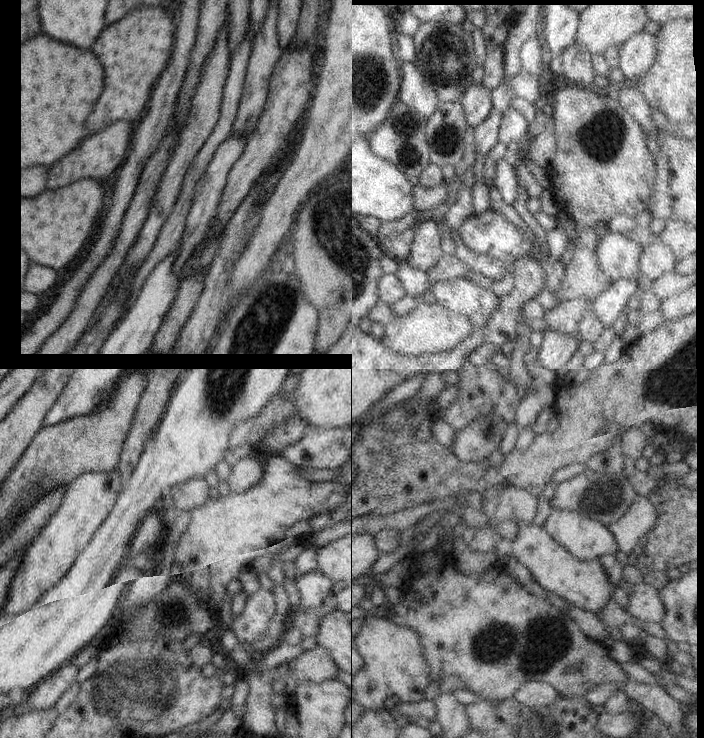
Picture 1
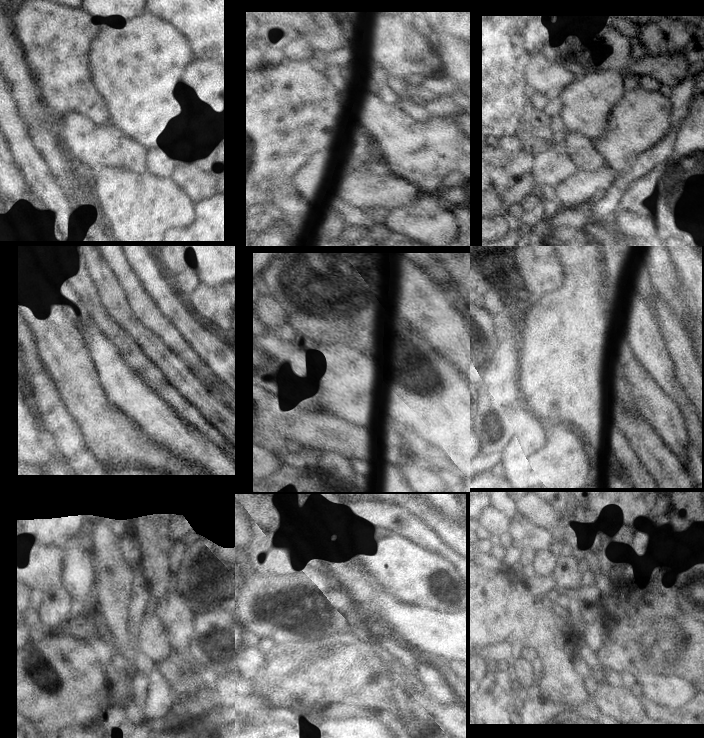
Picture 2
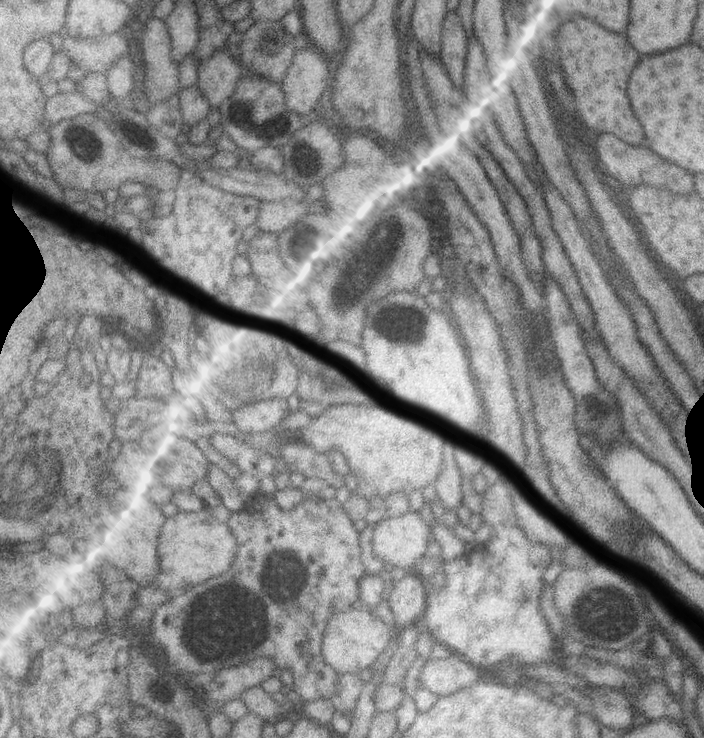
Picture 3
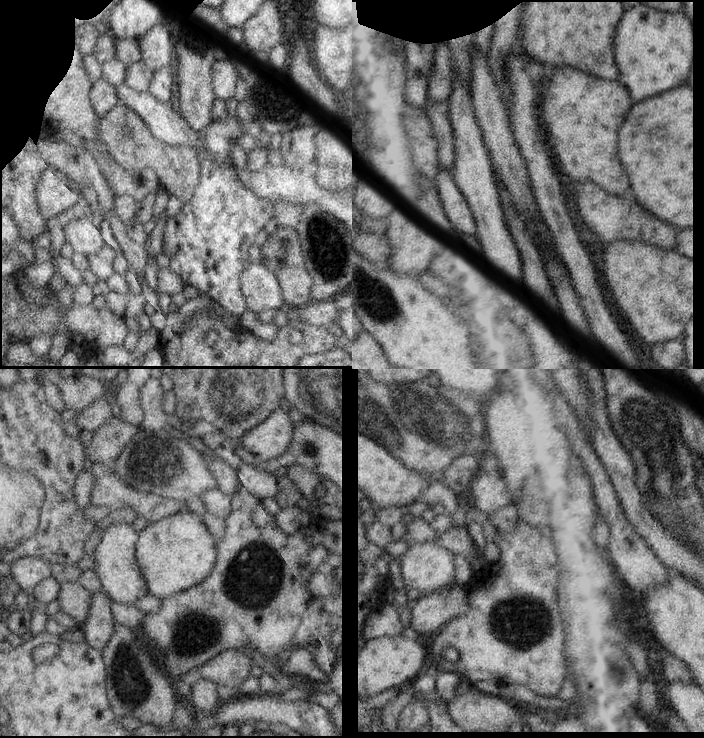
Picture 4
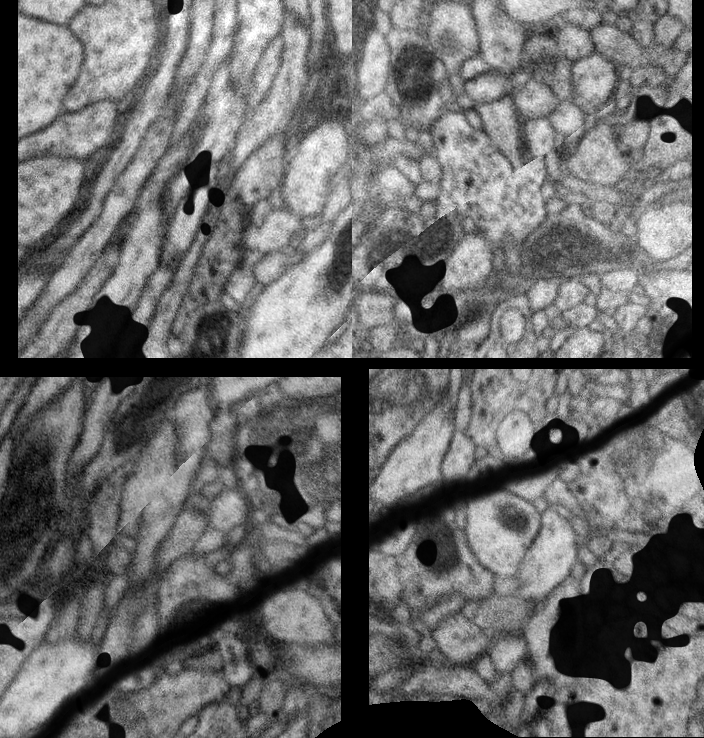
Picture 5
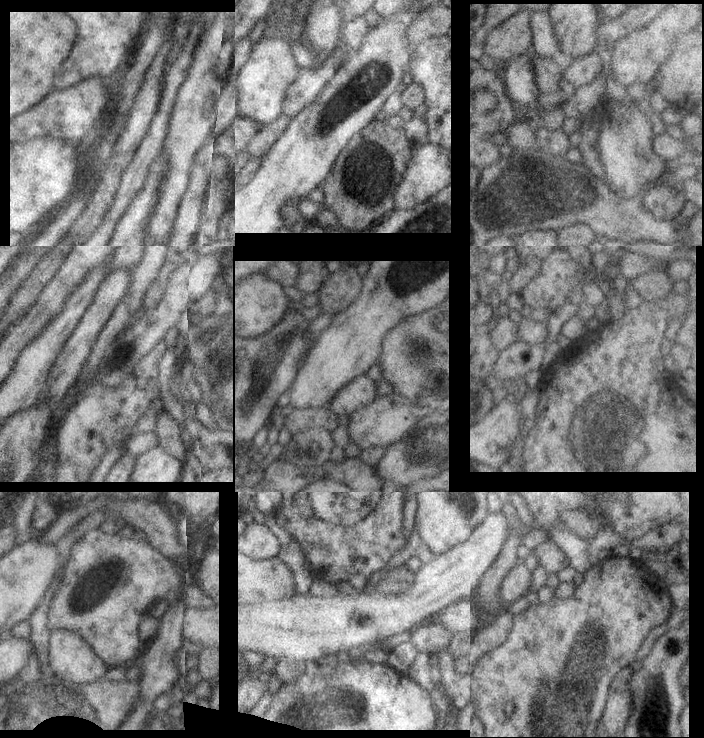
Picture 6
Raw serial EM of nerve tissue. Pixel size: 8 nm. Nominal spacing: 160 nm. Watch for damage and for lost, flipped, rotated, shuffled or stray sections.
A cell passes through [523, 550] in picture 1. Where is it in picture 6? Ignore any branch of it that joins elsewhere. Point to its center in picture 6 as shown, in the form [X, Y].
[453, 508]

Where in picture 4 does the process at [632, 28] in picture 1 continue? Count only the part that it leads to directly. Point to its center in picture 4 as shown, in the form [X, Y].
[156, 48]

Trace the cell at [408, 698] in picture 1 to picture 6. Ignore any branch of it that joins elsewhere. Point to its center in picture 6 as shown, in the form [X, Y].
[243, 581]

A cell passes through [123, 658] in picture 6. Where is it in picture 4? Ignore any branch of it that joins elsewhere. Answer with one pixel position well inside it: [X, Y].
[509, 634]

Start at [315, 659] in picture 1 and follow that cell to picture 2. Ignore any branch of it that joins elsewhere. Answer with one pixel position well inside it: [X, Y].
[366, 189]

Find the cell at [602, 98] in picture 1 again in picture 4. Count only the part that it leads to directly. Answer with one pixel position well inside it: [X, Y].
[131, 143]

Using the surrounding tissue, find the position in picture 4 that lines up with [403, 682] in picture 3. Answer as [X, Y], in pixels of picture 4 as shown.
[405, 703]

